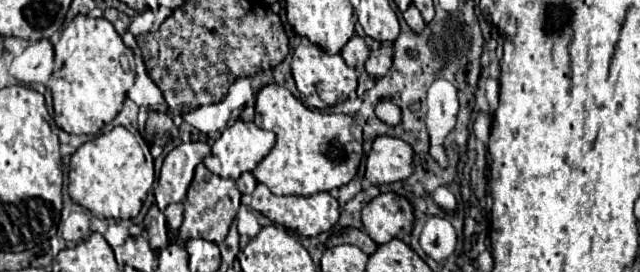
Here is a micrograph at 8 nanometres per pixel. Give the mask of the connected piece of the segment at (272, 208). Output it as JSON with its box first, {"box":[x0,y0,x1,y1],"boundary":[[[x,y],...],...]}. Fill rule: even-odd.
{"box":[251,185,339,237],"boundary":[[[257,185],[255,193],[251,195],[251,209],[263,213],[265,217],[269,217],[273,223],[279,223],[299,235],[305,237],[315,237],[327,229],[331,229],[337,219],[339,219],[339,203],[335,197],[331,197],[331,193],[317,193],[311,197],[301,197],[301,195],[289,195],[289,197],[277,197],[269,191],[267,185]]]}

